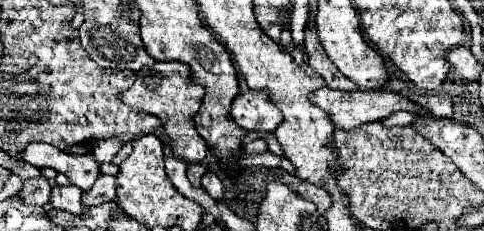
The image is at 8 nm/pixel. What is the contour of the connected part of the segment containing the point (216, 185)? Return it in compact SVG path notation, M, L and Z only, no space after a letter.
M206 173L204 177L202 177L202 187L208 191L208 195L212 197L212 199L216 199L216 201L220 201L222 197L224 197L224 183L222 183L222 179L216 175L216 173Z

